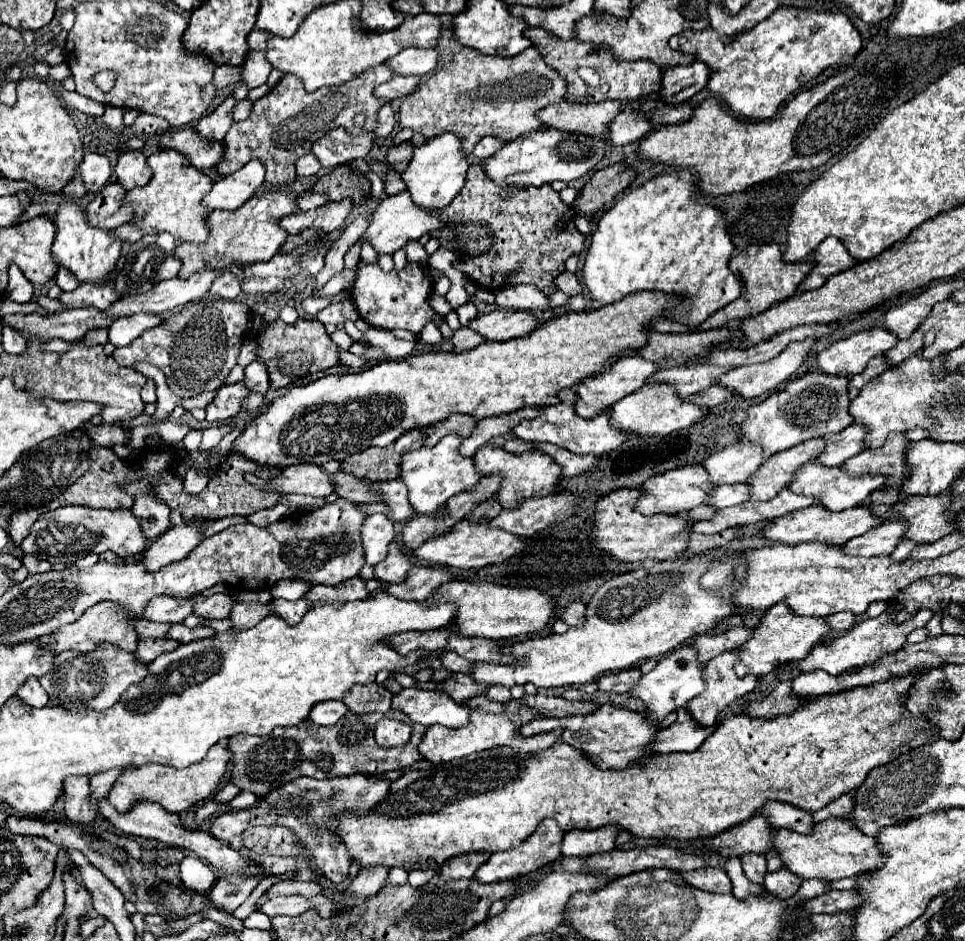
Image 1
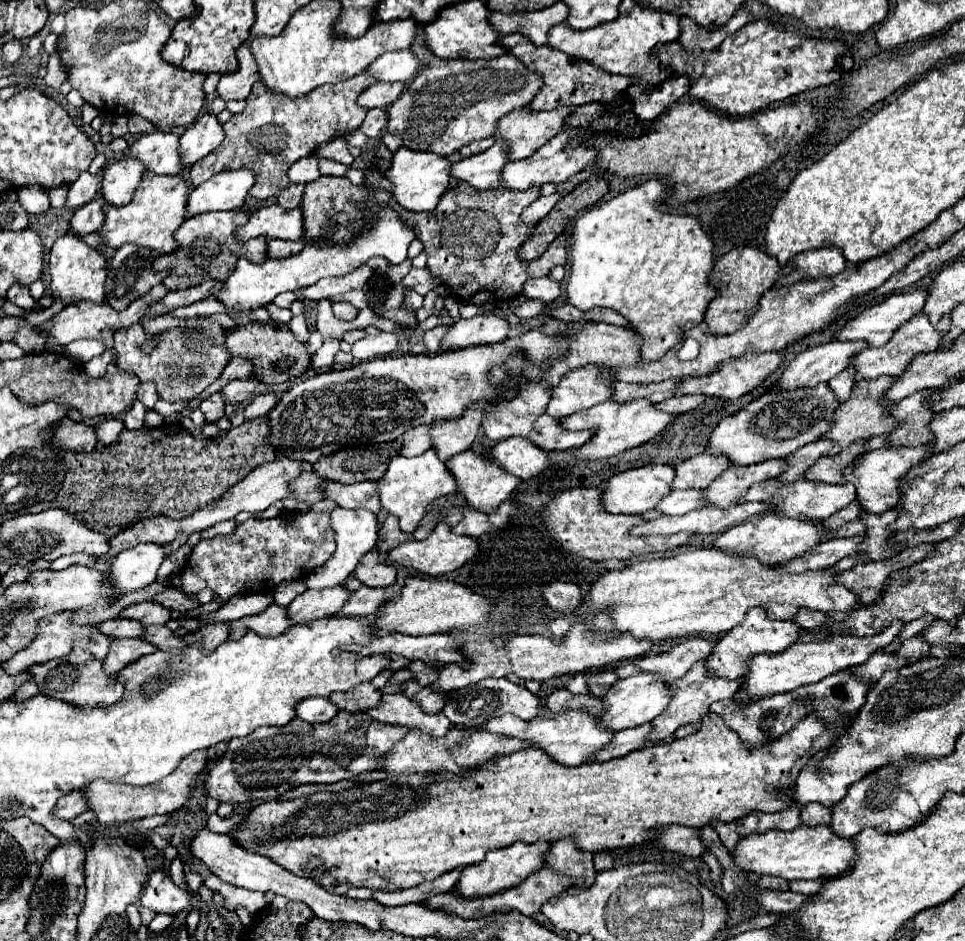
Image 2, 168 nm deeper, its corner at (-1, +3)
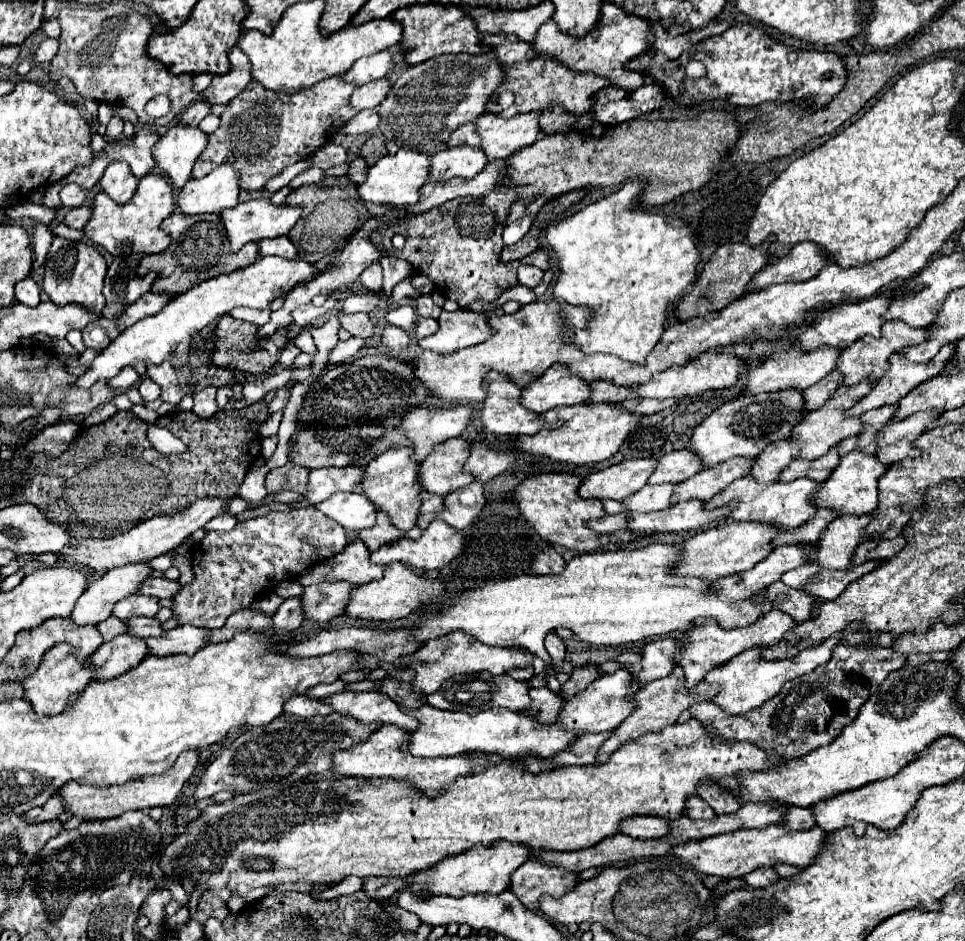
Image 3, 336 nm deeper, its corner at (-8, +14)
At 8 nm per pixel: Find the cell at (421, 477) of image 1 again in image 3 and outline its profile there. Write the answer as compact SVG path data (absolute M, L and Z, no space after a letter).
M391 448L381 456L373 458L365 468L365 480L361 482L361 490L369 496L377 510L385 510L391 522L403 532L413 528L421 508L421 490L423 486L417 482L421 464L413 460L413 448Z

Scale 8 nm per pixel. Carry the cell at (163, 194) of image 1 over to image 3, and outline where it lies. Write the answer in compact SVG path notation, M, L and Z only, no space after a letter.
M147 174L139 180L137 192L133 200L127 204L117 204L105 192L99 192L93 202L93 216L85 226L85 236L89 236L95 244L103 246L111 256L123 256L129 252L141 254L157 254L171 246L171 236L161 230L161 222L173 214L177 206L175 188L163 174Z

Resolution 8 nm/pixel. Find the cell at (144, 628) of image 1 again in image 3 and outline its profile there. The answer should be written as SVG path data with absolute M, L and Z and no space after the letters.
M109 616L105 622L97 624L97 628L99 628L101 636L105 638L105 642L107 642L107 640L111 640L113 636L119 636L119 634L125 634L125 632L129 632L127 624L125 624L123 620L115 618L115 616Z

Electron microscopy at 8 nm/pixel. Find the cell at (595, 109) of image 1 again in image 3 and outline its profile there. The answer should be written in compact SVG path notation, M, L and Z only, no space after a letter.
M541 110L503 118L501 114L485 114L477 120L477 132L481 136L481 148L489 160L511 156L525 146L531 146L541 134L539 128Z

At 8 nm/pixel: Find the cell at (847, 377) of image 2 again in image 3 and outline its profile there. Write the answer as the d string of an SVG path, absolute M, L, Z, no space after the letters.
M833 370L829 376L825 376L823 380L819 380L817 384L813 384L811 388L803 390L803 396L805 396L805 408L809 410L817 410L821 408L833 394L835 390L839 388L839 380L841 380L841 372L839 370Z

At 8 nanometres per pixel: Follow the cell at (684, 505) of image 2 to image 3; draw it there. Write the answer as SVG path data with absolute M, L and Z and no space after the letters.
M675 482L657 484L657 486L647 484L645 488L641 488L641 492L635 492L633 496L629 496L629 500L625 500L625 504L629 506L629 510L637 510L637 512L653 512L653 510L669 508L677 486L679 484L675 484Z

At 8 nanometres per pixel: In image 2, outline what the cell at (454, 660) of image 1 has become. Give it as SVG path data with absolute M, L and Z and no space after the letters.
M414 661L406 669L410 669L414 673L414 681L418 681L422 687L426 687L426 685L430 685L430 683L434 683L438 679L438 671L424 665L422 661Z

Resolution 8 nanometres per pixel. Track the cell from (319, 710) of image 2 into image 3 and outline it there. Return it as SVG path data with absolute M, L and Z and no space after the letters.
M295 694L285 702L285 714L295 714L301 718L315 716L315 714L327 716L331 712L335 712L335 710L329 704L325 704L325 700L315 700L305 694Z

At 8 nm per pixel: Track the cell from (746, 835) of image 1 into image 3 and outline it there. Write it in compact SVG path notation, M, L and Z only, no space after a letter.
M635 816L621 824L619 832L631 836L631 838L659 838L669 832L669 824L665 818L657 816Z

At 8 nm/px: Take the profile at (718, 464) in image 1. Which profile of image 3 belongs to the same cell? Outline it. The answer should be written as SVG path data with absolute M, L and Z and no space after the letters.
M677 450L673 454L665 454L657 462L657 472L649 478L651 484L663 484L663 482L683 482L697 472L701 472L703 460L697 458L693 450Z

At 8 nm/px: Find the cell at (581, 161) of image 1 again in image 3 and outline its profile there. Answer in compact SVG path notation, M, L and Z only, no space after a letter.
M455 146L437 152L431 156L431 160L433 160L433 168L429 180L443 180L453 176L473 178L487 164L485 152L481 152L481 148L471 148L471 146Z

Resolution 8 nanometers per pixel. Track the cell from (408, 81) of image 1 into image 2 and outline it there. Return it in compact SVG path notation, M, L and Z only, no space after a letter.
M374 83L360 93L356 103L364 109L374 109L374 107L386 109L400 97L402 87L404 87L402 83Z

